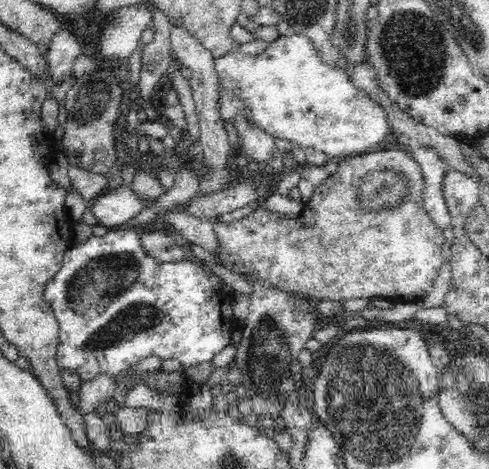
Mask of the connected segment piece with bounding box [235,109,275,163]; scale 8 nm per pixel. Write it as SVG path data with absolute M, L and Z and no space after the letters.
M244 109L235 116L235 128L239 136L240 152L249 160L267 163L275 146L274 138L264 129L246 121L244 119L246 114L250 114L250 109Z

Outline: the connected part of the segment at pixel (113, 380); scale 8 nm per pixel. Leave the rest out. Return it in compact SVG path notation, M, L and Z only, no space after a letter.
M98 373L93 379L84 381L77 390L79 408L84 414L95 412L97 406L106 406L117 386L117 376Z

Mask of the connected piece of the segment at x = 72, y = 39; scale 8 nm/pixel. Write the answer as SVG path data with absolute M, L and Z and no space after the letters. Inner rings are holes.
M64 26L52 37L46 58L50 66L48 72L51 84L66 80L73 74L70 69L76 56L81 54L81 44L76 35Z

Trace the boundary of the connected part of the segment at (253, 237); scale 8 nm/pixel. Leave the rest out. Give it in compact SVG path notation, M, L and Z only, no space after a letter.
M390 148L383 150L368 151L368 153L359 155L350 155L340 160L340 168L337 168L336 173L331 174L322 184L314 187L314 191L308 204L304 204L304 212L298 218L286 218L284 214L278 212L268 212L266 208L257 208L256 212L252 212L244 216L241 220L233 222L214 223L214 235L218 239L218 254L219 260L226 268L231 269L235 273L241 274L243 277L250 279L252 282L262 282L270 284L274 289L280 292L290 292L291 295L310 296L311 301L319 300L354 300L354 298L385 298L392 301L394 304L398 302L413 302L421 304L423 298L430 293L433 288L434 281L439 276L439 269L442 266L443 258L441 254L442 245L446 242L444 233L441 228L435 224L430 218L429 212L424 208L424 176L418 161L415 158L410 158L408 152L400 150L400 148Z

